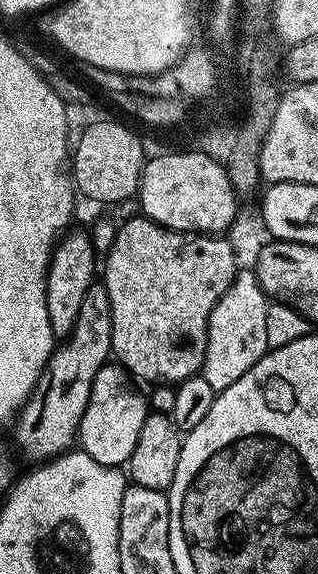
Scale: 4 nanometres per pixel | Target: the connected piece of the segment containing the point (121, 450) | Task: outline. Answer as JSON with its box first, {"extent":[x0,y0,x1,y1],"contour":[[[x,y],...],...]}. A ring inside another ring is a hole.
{"extent":[77,361,151,468],"contour":[[[116,361],[104,363],[99,373],[95,373],[91,397],[81,418],[77,439],[85,456],[95,457],[99,465],[120,468],[128,464],[131,453],[135,453],[135,441],[139,441],[143,421],[151,413],[146,396],[141,396],[141,391],[136,386],[140,387],[133,376]]]}

